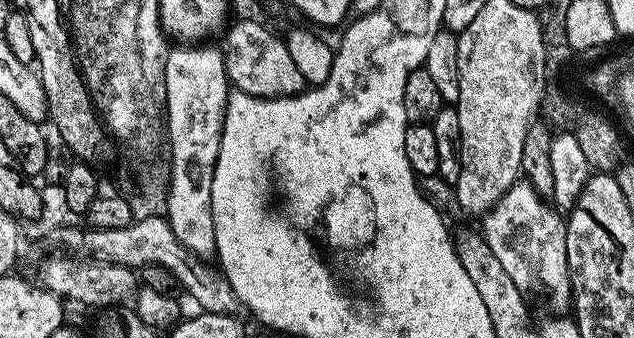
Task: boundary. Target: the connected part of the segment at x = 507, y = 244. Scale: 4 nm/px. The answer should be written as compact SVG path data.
M514 183L512 189L503 193L501 200L485 212L480 223L480 230L487 245L491 245L491 253L499 257L499 265L507 269L507 274L511 276L511 281L515 281L517 287L530 287L533 291L542 287L543 290L549 291L549 303L557 310L554 312L564 312L561 310L570 306L571 272L567 265L565 219L530 183Z

